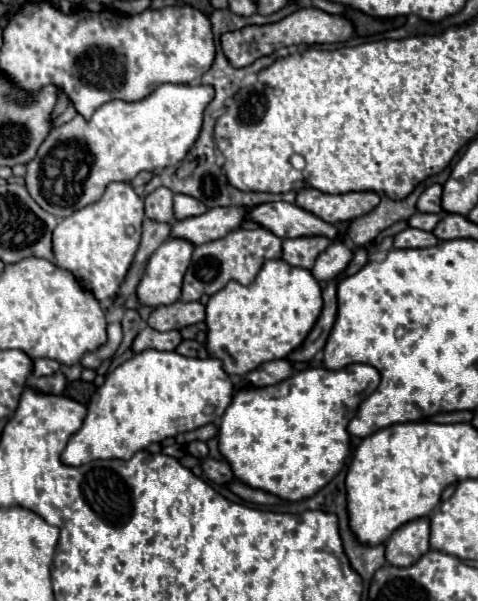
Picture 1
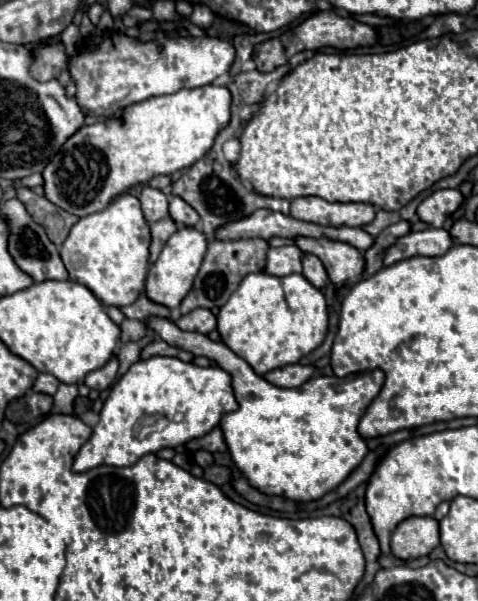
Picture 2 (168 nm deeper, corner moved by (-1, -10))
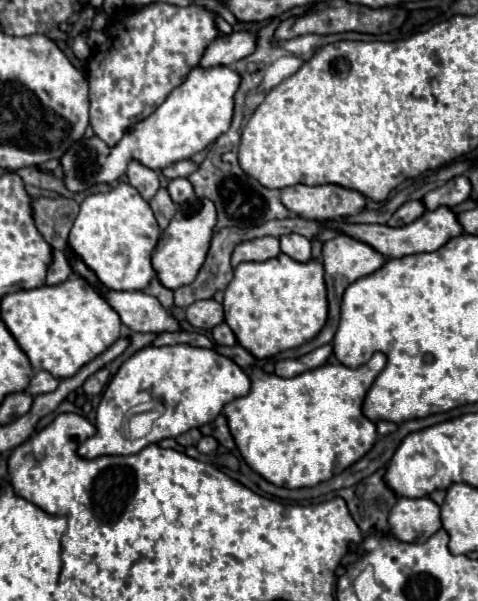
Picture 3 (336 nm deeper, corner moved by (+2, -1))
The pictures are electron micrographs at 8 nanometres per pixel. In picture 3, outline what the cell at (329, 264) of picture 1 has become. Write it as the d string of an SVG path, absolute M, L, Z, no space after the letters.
M290 233L290 235L280 235L278 239L280 239L280 251L286 253L288 257L296 261L308 261L312 257L310 241L306 237Z

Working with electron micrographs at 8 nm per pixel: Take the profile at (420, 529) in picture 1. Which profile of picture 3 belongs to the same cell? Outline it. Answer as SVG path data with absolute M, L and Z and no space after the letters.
M400 497L390 511L388 523L390 533L396 539L406 543L422 543L442 527L440 507L430 497Z

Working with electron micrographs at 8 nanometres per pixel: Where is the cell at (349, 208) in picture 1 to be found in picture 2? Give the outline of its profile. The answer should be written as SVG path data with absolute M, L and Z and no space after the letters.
M305 196L291 200L291 216L319 226L359 228L375 218L375 206L353 202L341 204L341 202L327 202L319 196Z

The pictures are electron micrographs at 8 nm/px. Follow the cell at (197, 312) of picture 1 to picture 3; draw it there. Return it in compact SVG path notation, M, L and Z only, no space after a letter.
M214 299L196 301L186 309L186 321L194 329L214 329L224 321L224 307Z

